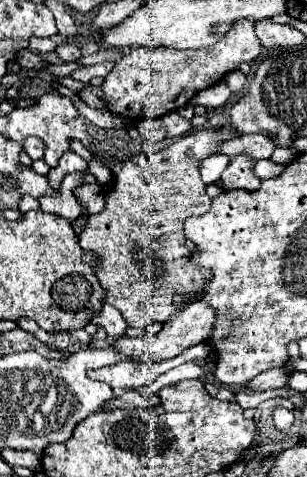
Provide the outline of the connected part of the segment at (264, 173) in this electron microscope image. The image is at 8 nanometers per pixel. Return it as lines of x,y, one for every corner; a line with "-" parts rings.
267,159
267,161
257,161
255,167
253,167
253,173
259,179
269,179
269,177
281,173
281,169
283,169
283,165
277,165
277,163
273,163
273,161

